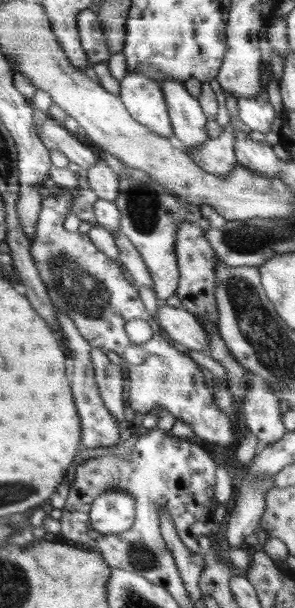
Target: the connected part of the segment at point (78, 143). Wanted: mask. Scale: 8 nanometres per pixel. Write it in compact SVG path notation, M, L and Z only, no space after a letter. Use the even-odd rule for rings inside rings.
M51 116L36 123L35 133L49 153L59 151L69 162L80 166L83 172L96 165L97 158L89 148L89 141L71 133Z

